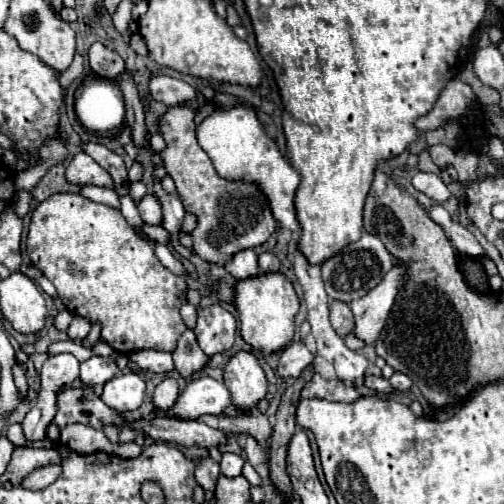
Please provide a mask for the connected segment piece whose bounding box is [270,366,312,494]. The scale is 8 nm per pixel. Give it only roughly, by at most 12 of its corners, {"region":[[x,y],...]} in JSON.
{"region":[[312,366],[286,388],[270,436],[270,472],[280,492],[292,494],[286,472],[288,442],[296,430],[300,390]]}

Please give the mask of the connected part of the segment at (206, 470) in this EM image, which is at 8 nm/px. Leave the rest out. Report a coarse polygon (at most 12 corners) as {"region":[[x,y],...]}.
{"region":[[210,456],[196,462],[194,476],[204,490],[214,490],[220,476]]}

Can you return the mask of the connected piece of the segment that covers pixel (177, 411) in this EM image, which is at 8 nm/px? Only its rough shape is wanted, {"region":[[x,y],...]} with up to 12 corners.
{"region":[[188,382],[166,414],[196,420],[222,414],[232,396],[224,382]]}

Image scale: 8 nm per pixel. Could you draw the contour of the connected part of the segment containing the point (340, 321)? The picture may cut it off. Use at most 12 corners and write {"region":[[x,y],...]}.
{"region":[[330,300],[330,322],[340,336],[354,330],[350,306]]}

